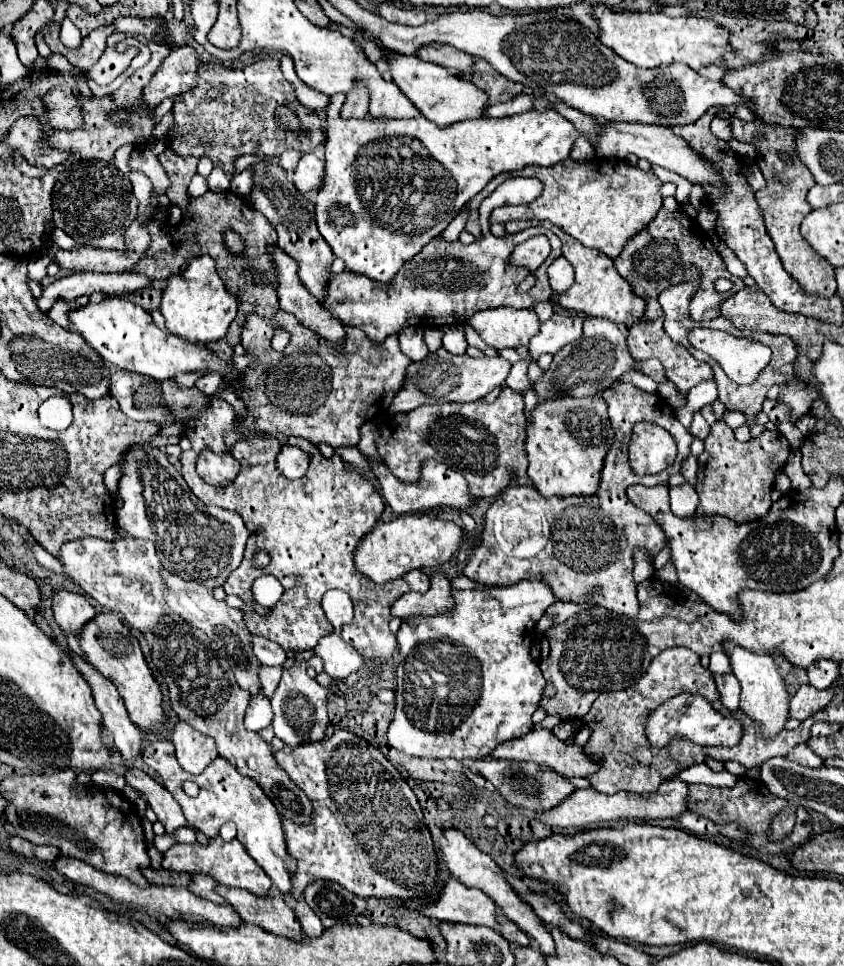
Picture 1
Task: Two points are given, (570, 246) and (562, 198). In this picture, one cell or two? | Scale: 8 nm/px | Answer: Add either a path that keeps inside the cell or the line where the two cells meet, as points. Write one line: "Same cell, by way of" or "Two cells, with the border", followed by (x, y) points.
Two cells, with the border (504, 223), (533, 219), (536, 221), (548, 221), (561, 228), (566, 234), (573, 236), (580, 244), (601, 250), (606, 256), (613, 259)

